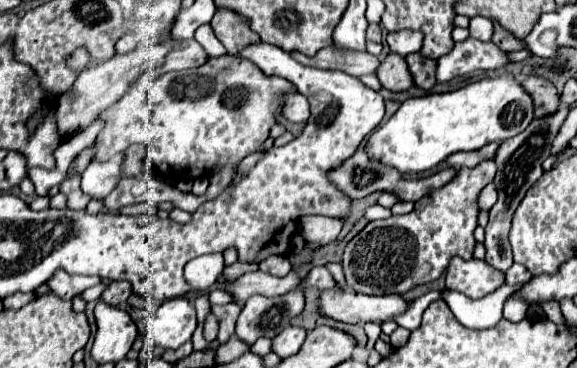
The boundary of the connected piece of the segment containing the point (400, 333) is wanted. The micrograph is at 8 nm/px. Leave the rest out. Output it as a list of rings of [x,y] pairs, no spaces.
[[[398,327],[391,335],[390,335],[390,344],[394,348],[402,347],[409,339],[411,332],[403,327]]]

